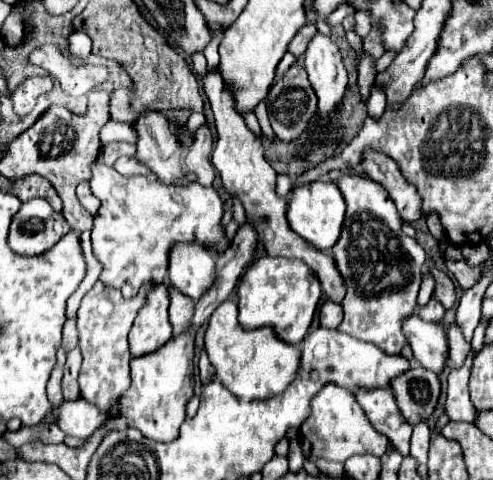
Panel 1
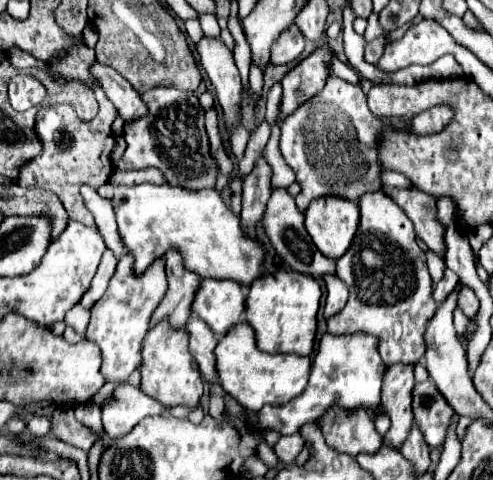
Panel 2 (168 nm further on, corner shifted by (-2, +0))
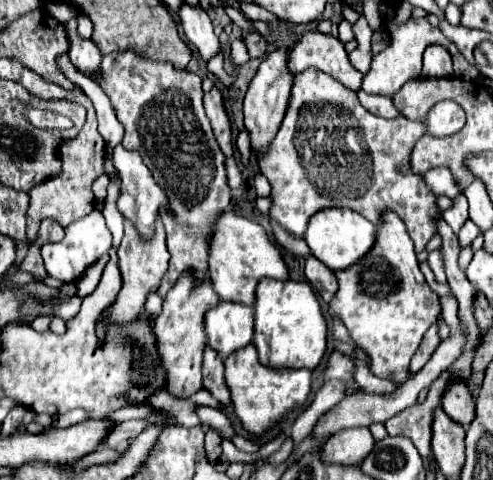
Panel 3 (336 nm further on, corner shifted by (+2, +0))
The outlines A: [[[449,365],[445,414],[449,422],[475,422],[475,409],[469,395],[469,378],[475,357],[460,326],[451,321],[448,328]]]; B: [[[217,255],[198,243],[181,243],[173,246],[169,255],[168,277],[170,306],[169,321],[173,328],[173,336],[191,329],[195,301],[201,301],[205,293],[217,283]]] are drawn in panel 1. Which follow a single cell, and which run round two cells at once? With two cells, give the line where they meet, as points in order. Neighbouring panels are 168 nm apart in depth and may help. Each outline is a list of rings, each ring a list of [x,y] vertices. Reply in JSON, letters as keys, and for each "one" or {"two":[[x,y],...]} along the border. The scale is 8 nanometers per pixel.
{"A":{"two":[[471,349],[464,356],[459,366],[450,368]]},"B":{"two":[[170,286],[173,286],[194,301]]}}

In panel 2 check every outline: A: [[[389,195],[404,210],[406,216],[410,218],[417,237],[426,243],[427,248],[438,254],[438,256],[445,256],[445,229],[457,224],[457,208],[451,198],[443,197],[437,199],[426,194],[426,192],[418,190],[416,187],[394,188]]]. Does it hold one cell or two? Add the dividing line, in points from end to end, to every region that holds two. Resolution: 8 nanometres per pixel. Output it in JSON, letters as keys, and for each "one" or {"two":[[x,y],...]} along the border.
{"A":{"two":[[437,199],[436,218],[444,229]]}}

